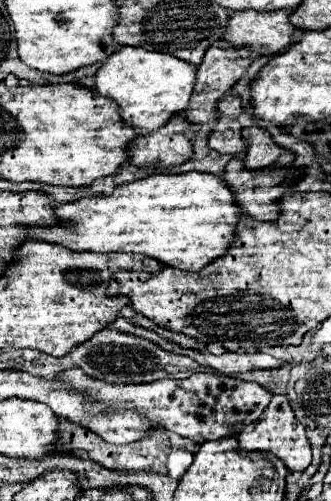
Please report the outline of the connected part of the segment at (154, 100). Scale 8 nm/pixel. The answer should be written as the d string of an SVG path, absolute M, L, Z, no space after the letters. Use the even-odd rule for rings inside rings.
M122 45L116 47L116 51L96 71L94 83L102 97L110 97L118 103L126 125L140 129L142 133L150 133L164 125L172 113L186 109L194 89L194 67L176 59L174 55Z

